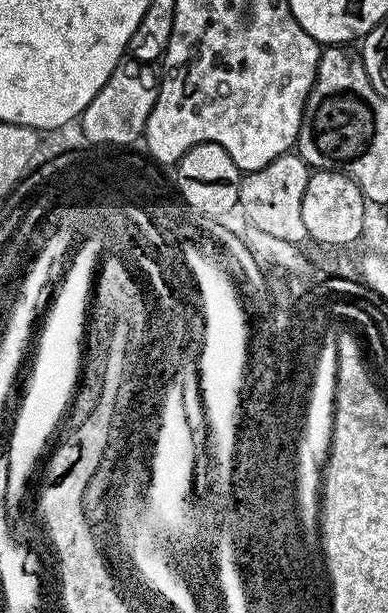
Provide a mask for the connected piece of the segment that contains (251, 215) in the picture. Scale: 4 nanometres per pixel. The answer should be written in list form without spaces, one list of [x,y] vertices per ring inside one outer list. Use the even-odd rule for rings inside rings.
[[[294,152],[276,158],[260,170],[247,173],[242,179],[239,192],[239,209],[244,212],[244,218],[275,238],[301,245],[308,238],[301,207],[310,174],[309,165]]]

